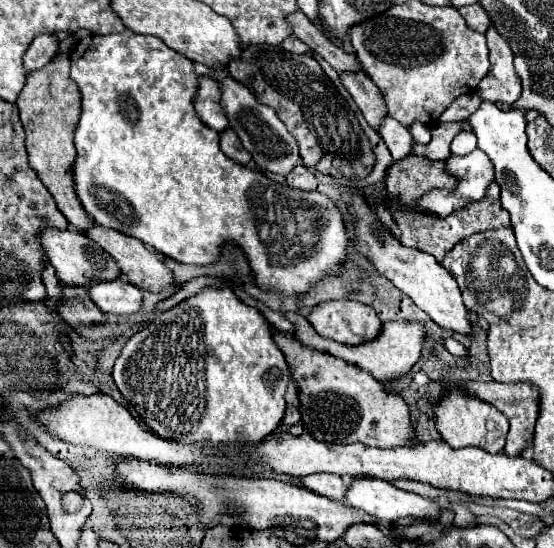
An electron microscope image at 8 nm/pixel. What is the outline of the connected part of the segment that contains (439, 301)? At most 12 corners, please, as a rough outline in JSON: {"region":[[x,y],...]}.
{"region":[[356,194],[356,250],[442,330],[474,336],[460,288]]}

